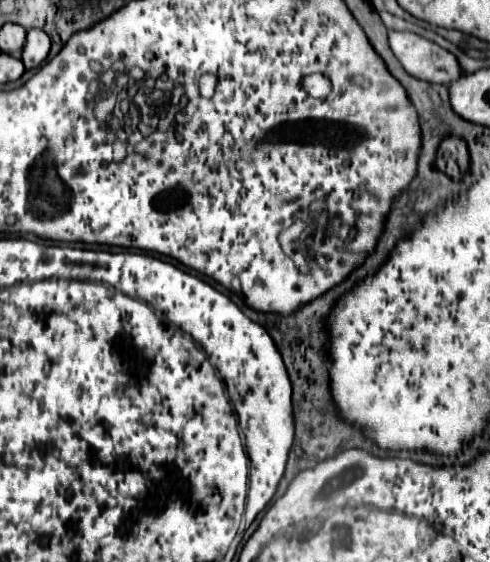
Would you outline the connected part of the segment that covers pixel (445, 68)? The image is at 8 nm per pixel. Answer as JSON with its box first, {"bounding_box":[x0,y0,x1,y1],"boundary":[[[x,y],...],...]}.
{"bounding_box":[389,30,461,84],"boundary":[[[389,30],[389,46],[407,74],[435,84],[447,84],[461,74],[457,58],[435,42],[413,34]]]}

